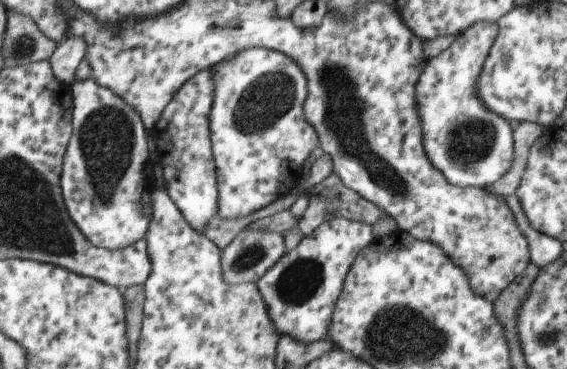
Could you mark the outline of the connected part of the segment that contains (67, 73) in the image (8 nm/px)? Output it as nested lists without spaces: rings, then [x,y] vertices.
[[[69,38],[57,43],[50,61],[55,77],[63,83],[72,85],[76,81],[76,69],[84,60],[86,43],[83,38]]]

